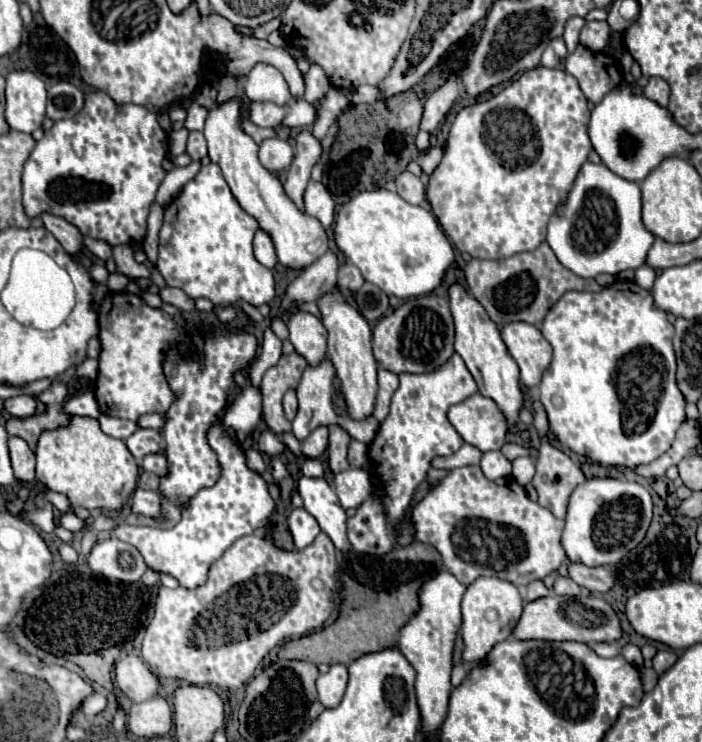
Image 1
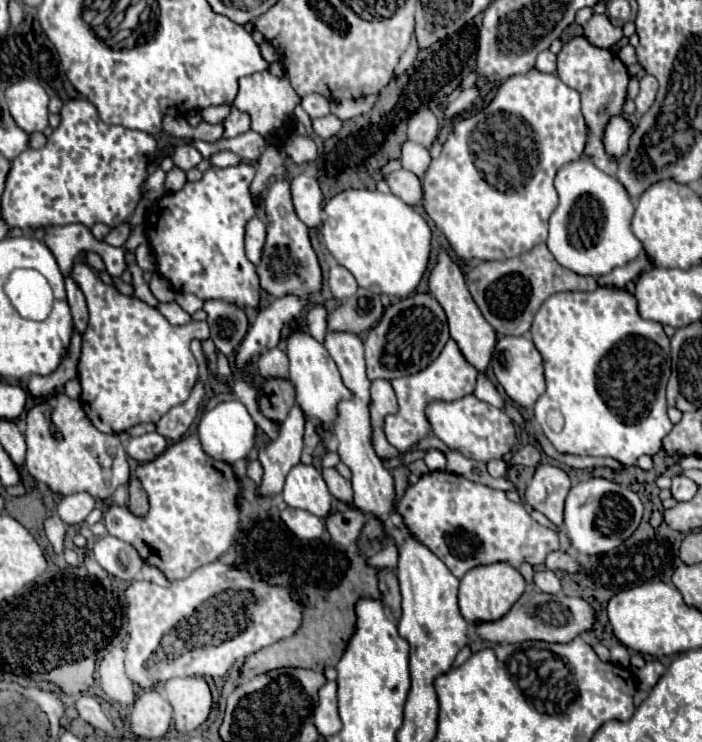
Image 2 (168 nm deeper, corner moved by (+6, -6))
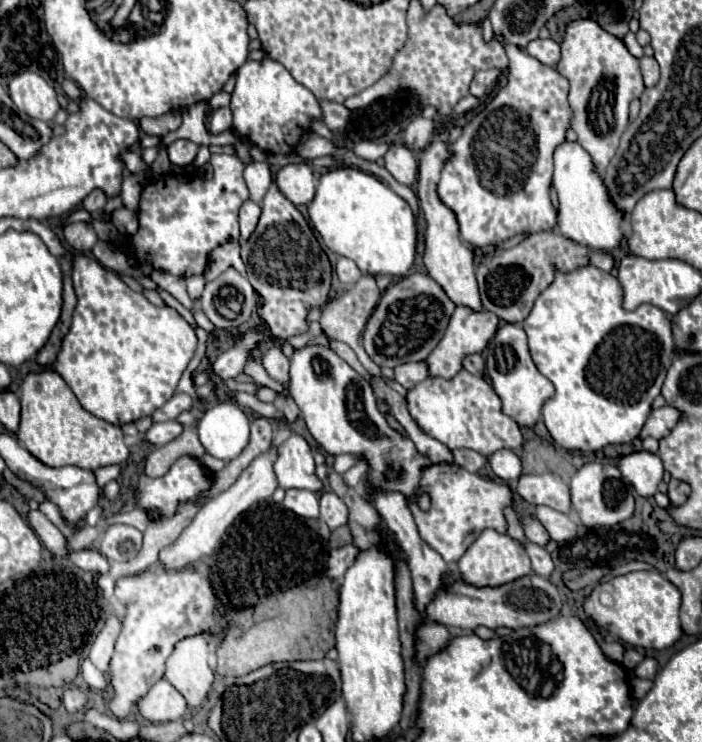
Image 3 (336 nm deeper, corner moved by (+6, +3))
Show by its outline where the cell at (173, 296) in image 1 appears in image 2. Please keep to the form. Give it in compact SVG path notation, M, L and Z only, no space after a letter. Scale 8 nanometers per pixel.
M179 293L177 295L177 299L175 299L175 303L179 303L189 315L193 315L195 311L199 311L201 307L203 307L203 299L199 299L197 295L189 295L189 293Z

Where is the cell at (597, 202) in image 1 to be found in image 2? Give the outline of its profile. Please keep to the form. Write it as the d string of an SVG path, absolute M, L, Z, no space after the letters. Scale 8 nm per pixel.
M577 159L577 161L565 163L557 171L555 189L557 189L557 195L559 195L559 205L549 219L547 247L549 247L549 251L553 253L553 257L557 259L559 265L563 265L563 267L567 267L567 269L571 269L579 275L599 277L599 275L609 273L613 267L621 267L621 265L633 261L643 251L641 241L631 231L633 201L629 199L625 187L621 187L621 183L615 177L603 173L601 169L597 169L587 159Z

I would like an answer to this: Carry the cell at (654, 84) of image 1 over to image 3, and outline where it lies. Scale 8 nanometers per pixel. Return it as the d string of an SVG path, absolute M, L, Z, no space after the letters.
M643 56L641 58L641 74L643 74L643 80L645 80L647 88L655 86L657 80L659 80L659 64L657 64L657 60Z

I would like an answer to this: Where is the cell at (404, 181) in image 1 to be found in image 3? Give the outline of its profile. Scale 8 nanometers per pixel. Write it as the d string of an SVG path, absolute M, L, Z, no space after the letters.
M393 146L389 148L389 152L385 154L385 168L391 172L391 176L405 186L413 186L417 182L417 160L413 156L411 150L403 148L403 146Z

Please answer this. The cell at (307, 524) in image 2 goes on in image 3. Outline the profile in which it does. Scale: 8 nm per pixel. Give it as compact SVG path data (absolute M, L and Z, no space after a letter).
M287 490L283 506L301 518L319 518L319 496L309 490Z

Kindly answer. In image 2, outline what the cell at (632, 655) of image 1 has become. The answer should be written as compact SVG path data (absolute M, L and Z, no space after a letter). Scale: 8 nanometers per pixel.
M613 647L611 649L611 661L615 665L621 665L621 667L629 667L629 653L625 647Z

